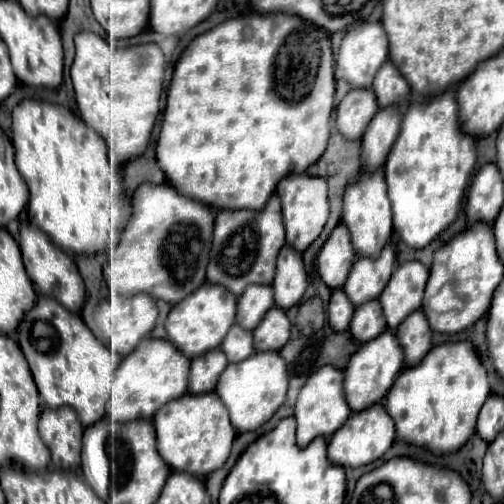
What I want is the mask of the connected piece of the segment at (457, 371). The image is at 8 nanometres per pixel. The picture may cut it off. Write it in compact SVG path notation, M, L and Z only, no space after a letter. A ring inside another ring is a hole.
M457 341L457 343L441 343L433 347L423 357L421 363L403 369L385 397L385 409L395 419L395 429L399 439L415 445L425 445L435 453L451 453L463 447L467 439L475 433L477 415L487 397L489 397L489 377L483 363L477 359L475 347L469 341Z

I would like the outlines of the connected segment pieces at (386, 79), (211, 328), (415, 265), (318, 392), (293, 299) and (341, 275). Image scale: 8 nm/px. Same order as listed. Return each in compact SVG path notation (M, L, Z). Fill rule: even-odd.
M387 59L377 75L375 75L375 83L373 83L373 91L379 99L379 105L391 105L391 103L401 103L407 105L407 97L409 97L409 83L403 79L403 75L399 75L399 69L391 63L391 59Z
M205 281L203 287L187 295L187 299L173 305L165 321L167 339L175 343L175 347L179 347L189 359L193 359L195 355L203 355L203 351L221 345L231 323L235 323L235 305L237 305L237 297L231 291L227 291L223 285Z
M409 261L393 271L387 287L379 295L383 303L383 313L387 319L387 327L391 331L415 309L421 307L423 291L429 279L429 269L419 261Z
M321 367L315 371L307 383L303 385L303 391L299 393L297 405L295 405L295 419L297 419L297 443L299 447L307 447L317 435L331 437L351 415L351 409L345 401L343 393L343 371L337 367Z
M285 245L277 259L277 271L273 279L275 305L281 309L289 309L299 303L307 289L307 271L303 267L303 255Z
M339 223L321 247L317 259L319 275L331 289L343 287L347 279L347 271L351 269L353 261L355 261L355 249L351 247L351 235L347 227Z

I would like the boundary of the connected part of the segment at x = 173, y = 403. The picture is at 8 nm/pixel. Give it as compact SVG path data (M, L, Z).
M215 391L207 395L185 393L177 399L171 399L155 413L153 423L159 441L159 453L167 465L175 471L187 471L199 479L205 479L227 461L231 443L237 435L229 421L229 411Z

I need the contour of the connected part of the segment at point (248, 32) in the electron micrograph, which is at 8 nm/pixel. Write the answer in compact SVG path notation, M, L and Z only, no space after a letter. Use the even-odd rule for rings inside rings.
M239 15L195 37L175 65L155 147L167 181L215 209L263 209L283 175L303 173L323 155L331 131L333 71L329 33L297 15Z

